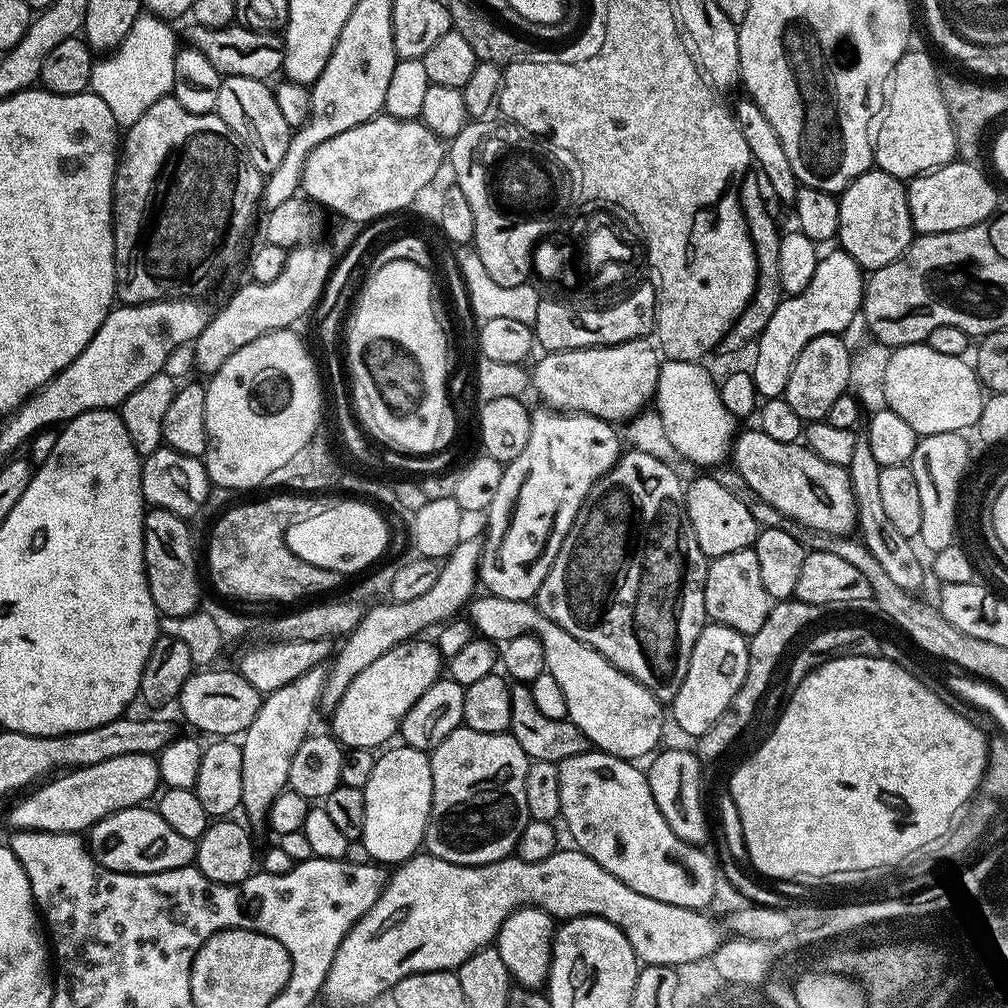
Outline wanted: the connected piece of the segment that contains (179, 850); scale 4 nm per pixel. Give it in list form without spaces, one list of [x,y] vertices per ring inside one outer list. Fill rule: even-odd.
[[[152,806],[118,810],[102,818],[87,833],[86,844],[96,863],[115,872],[158,874],[166,870],[184,870],[196,863],[196,841],[182,838]]]

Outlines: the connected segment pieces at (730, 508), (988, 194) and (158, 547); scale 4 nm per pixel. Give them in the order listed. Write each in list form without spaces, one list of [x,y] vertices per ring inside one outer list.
[[[700,476],[690,482],[688,480],[684,490],[684,505],[694,530],[694,538],[698,538],[698,546],[702,546],[704,556],[715,558],[722,554],[734,554],[734,550],[755,545],[758,523],[752,517],[747,502],[739,500],[726,485],[708,476]]]
[[[953,162],[907,181],[908,209],[913,229],[920,234],[953,232],[974,226],[997,211],[996,188],[978,169],[976,164]]]
[[[149,507],[144,514],[144,573],[148,576],[148,585],[150,586],[150,594],[154,598],[154,606],[157,613],[161,617],[165,616],[186,616],[197,611],[201,607],[200,604],[200,576],[202,580],[202,572],[196,569],[196,548],[192,545],[192,532],[188,529],[189,521],[183,516],[174,514],[170,510],[162,510],[161,508]]]

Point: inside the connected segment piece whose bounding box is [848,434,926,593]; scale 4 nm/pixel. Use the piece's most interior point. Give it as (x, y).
(894, 551)

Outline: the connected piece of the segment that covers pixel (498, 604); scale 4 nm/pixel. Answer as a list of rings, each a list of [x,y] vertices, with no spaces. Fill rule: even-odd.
[[[480,594],[471,601],[471,608],[472,627],[483,639],[507,642],[528,635],[542,644],[546,671],[554,674],[566,697],[568,719],[586,734],[593,749],[633,762],[639,761],[639,756],[648,758],[657,751],[666,712],[660,709],[663,708],[661,701],[656,700],[646,686],[634,682],[634,678],[618,670],[605,656],[598,654],[598,650],[574,638],[574,634],[566,634],[562,626],[541,614],[535,603]]]

